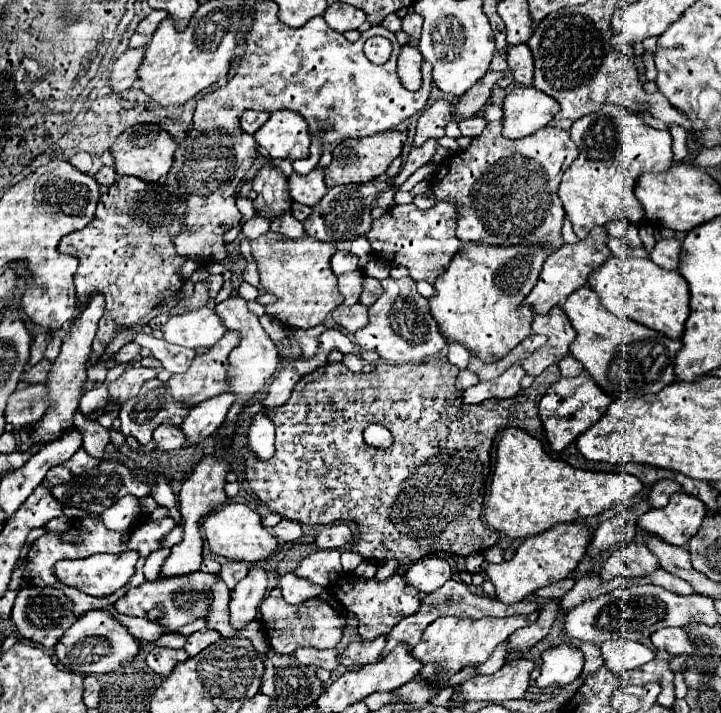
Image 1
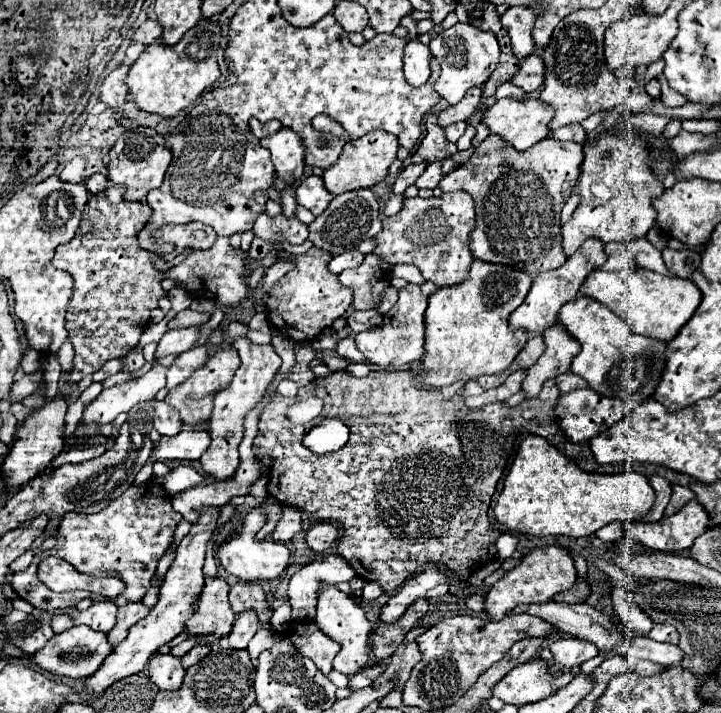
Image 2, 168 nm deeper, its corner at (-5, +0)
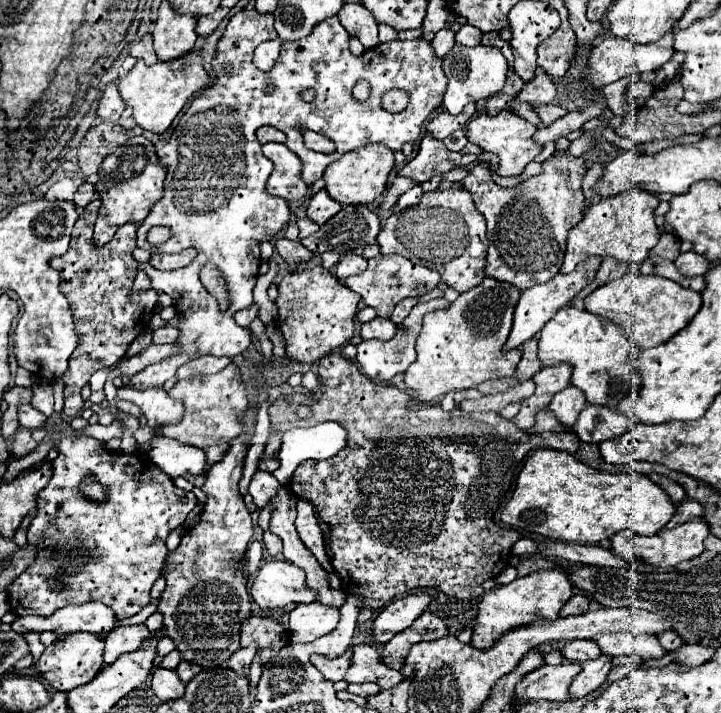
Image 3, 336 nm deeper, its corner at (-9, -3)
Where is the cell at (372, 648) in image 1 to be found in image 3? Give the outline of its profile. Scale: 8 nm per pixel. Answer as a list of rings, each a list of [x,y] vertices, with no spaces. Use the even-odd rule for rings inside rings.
[[[363,682],[363,684],[349,684],[349,688],[347,688],[347,692],[351,692],[351,694],[357,694],[357,696],[373,696],[373,694],[377,694],[381,688],[377,686],[377,684],[373,684],[373,682]]]

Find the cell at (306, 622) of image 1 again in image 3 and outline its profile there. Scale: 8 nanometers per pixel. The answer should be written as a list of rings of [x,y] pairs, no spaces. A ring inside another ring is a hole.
[[[347,648],[341,656],[329,658],[323,654],[311,654],[311,664],[331,682],[337,682],[345,676],[345,670],[349,668],[349,658],[351,658],[351,648]]]

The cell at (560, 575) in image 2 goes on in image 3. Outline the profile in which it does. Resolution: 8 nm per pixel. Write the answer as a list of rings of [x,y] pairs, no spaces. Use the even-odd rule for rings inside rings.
[[[549,568],[549,570],[537,570],[533,574],[527,574],[523,578],[517,578],[505,586],[497,586],[489,592],[483,594],[483,600],[479,602],[479,612],[477,612],[477,624],[473,630],[471,644],[477,648],[489,648],[501,634],[503,630],[509,630],[513,626],[523,626],[529,624],[537,618],[533,616],[543,616],[543,618],[557,618],[559,610],[563,604],[573,596],[573,584],[567,578],[567,572],[561,568]]]

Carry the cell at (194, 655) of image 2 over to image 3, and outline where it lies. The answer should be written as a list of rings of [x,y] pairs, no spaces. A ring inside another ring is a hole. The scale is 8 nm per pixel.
[[[181,660],[179,662],[179,666],[177,666],[177,674],[179,674],[179,678],[181,680],[185,680],[185,682],[189,682],[195,674],[199,674],[203,668],[199,666],[199,664],[193,664],[193,662],[187,662],[187,660]]]

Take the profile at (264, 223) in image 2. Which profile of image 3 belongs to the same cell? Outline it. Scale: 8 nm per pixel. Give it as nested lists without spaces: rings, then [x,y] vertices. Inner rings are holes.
[[[275,238],[275,248],[277,252],[285,258],[287,264],[293,264],[297,260],[309,260],[313,258],[313,252],[307,250],[299,240],[287,240],[287,238]]]

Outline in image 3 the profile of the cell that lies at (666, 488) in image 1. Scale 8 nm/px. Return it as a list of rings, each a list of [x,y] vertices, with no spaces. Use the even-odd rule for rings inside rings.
[[[685,498],[681,504],[677,504],[677,510],[675,510],[675,514],[671,516],[671,520],[667,522],[667,526],[665,526],[665,528],[675,528],[675,526],[679,526],[679,524],[687,522],[689,518],[699,518],[701,514],[703,514],[701,504],[699,504],[697,500]]]

